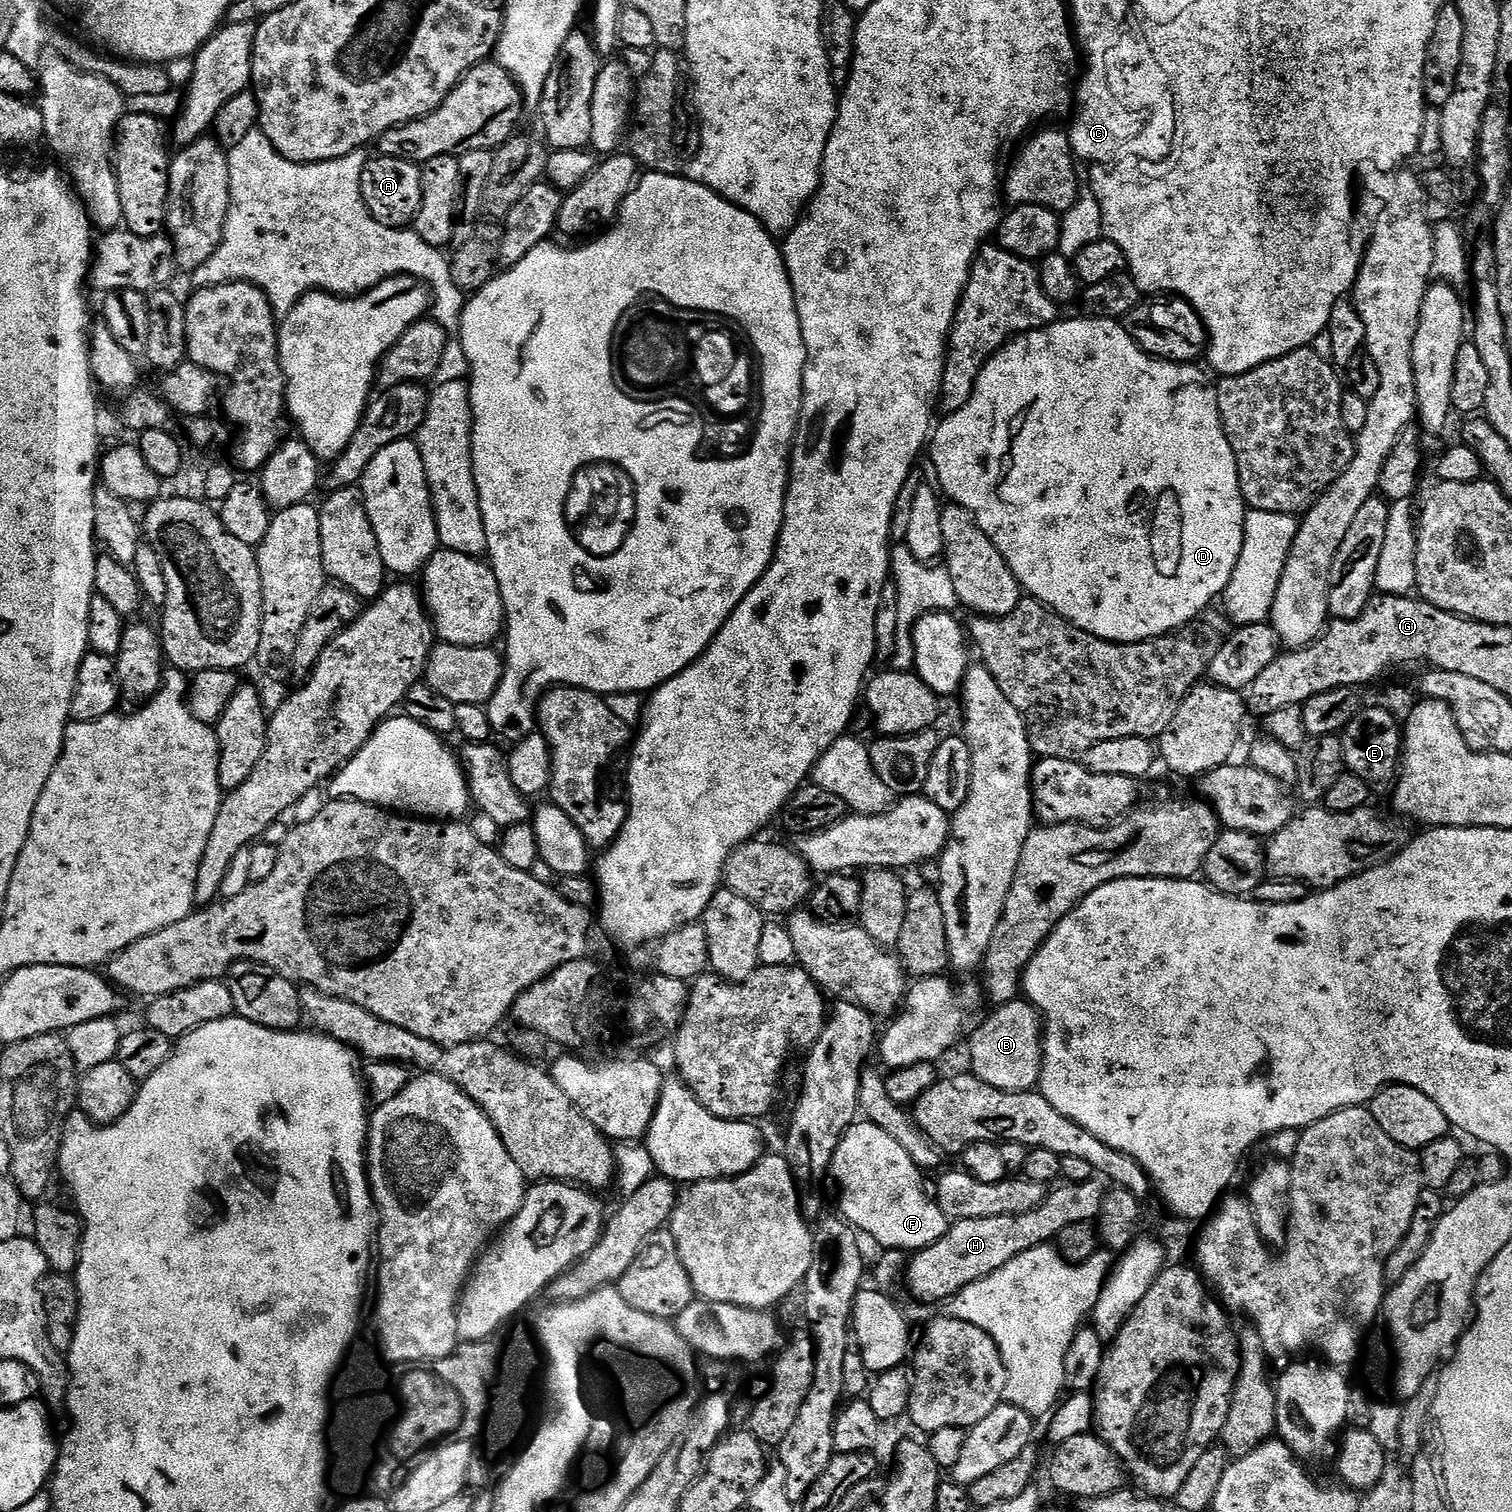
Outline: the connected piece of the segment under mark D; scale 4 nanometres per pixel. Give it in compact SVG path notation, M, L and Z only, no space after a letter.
M1057 319L1055 324L1049 324L1047 328L1038 328L1025 335L1016 337L1015 340L1009 340L1003 348L997 350L988 359L982 374L978 376L978 382L974 386L974 394L970 394L970 402L966 402L966 406L962 406L962 410L945 415L943 417L945 420L941 424L939 421L935 425L934 435L930 440L930 452L932 448L932 464L936 467L936 476L940 479L941 485L939 484L939 487L942 489L943 495L945 497L948 495L947 499L951 503L962 506L966 510L970 510L970 514L974 514L974 518L978 522L978 526L982 526L986 538L990 538L990 542L994 542L994 546L998 546L998 550L1002 554L1002 558L1006 558L1014 578L1031 599L1039 600L1047 608L1053 608L1059 616L1066 618L1074 626L1078 626L1098 638L1113 640L1115 644L1137 644L1139 640L1152 640L1156 636L1164 636L1167 632L1174 632L1191 625L1211 605L1208 603L1215 596L1216 599L1223 597L1226 586L1230 582L1230 578L1234 574L1234 568L1238 566L1238 560L1242 554L1246 505L1244 495L1240 492L1238 462L1234 458L1234 450L1230 446L1222 426L1216 389L1211 383L1208 385L1207 378L1196 369L1197 365L1195 363L1175 364L1173 360L1158 360L1156 357L1148 355L1130 338L1130 334L1124 329L1123 323L1119 320L1083 319Z

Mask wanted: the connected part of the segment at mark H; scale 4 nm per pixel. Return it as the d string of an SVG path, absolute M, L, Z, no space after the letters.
M1096 1178L1081 1184L1064 1182L1053 1187L1045 1195L1044 1201L1026 1214L955 1221L938 1242L917 1251L911 1257L913 1260L907 1261L906 1280L908 1276L908 1288L913 1298L924 1304L951 1301L963 1288L970 1286L970 1282L978 1282L994 1274L994 1270L1002 1270L1002 1266L1018 1258L1018 1254L1055 1241L1066 1226L1092 1224L1104 1205L1106 1188L1103 1186Z

